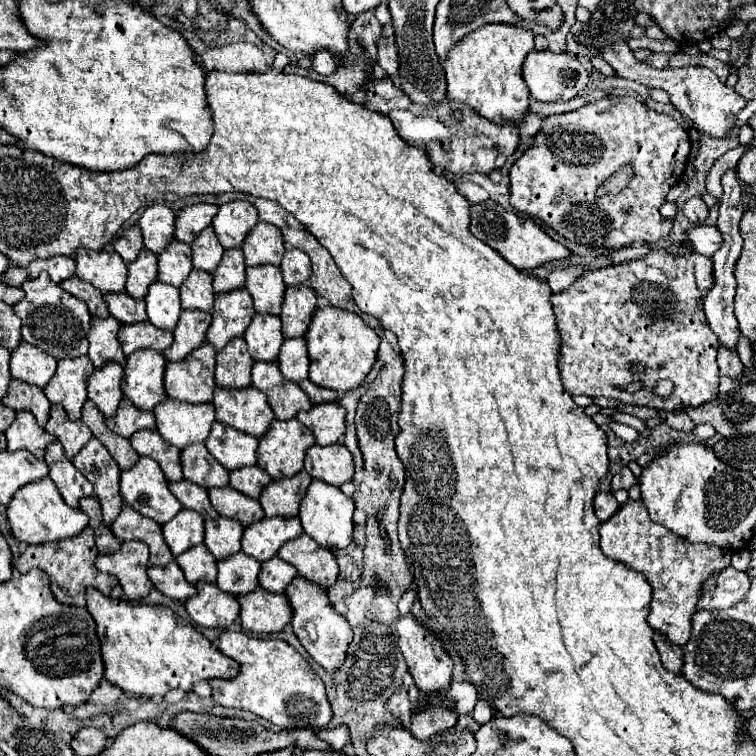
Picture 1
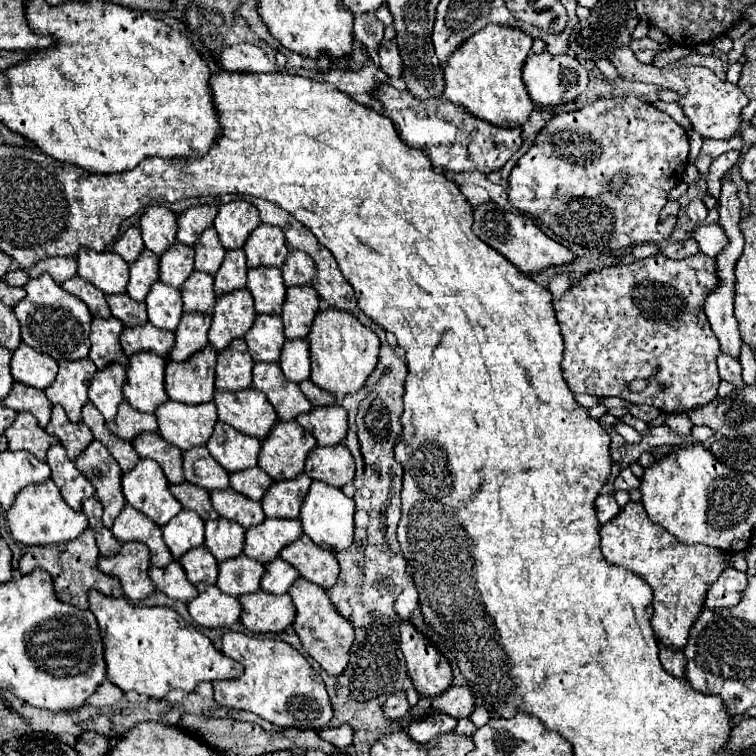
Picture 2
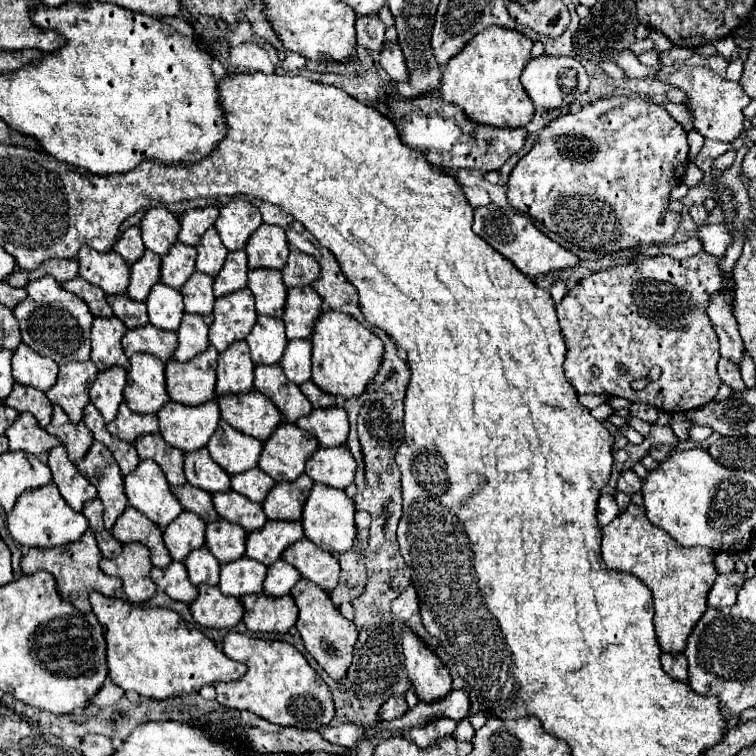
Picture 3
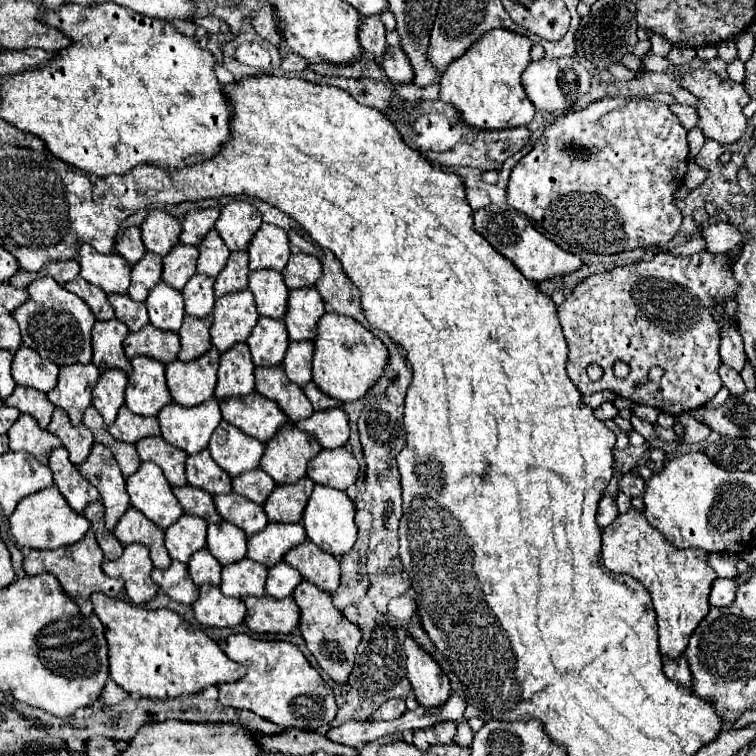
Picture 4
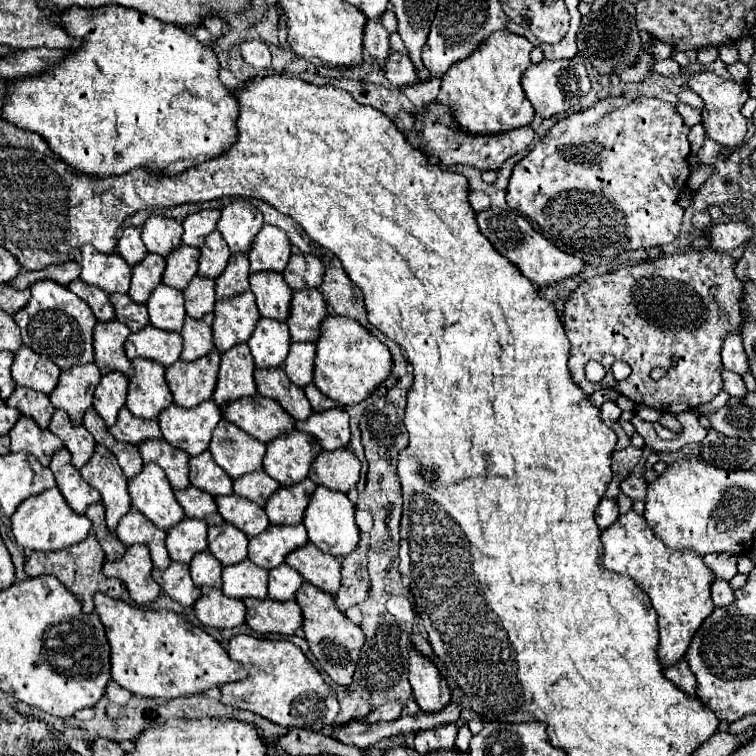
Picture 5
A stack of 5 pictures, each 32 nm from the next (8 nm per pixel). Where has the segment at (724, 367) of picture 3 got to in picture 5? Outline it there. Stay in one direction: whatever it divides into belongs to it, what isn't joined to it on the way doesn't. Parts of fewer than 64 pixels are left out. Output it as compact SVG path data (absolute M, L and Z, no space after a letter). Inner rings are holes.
M722 370L722 380L724 380L724 390L730 396L734 396L734 398L744 398L746 396L748 390L746 390L746 386L744 386L744 382L742 382L740 376L736 376L730 370Z

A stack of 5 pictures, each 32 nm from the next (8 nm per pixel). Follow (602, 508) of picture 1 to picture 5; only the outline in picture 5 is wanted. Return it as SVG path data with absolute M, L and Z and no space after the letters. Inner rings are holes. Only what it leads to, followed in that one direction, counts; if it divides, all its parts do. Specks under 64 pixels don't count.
M604 498L596 508L596 524L600 530L606 530L612 522L616 522L618 516L620 516L620 512L618 512L618 504L614 500Z

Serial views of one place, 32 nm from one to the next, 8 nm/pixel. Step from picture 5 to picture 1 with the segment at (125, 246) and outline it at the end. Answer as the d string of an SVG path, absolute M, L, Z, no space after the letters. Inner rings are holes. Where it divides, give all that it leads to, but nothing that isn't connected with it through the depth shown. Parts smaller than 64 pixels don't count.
M130 226L128 230L124 230L124 234L114 242L114 250L124 258L124 262L136 260L142 246L142 232L138 226Z

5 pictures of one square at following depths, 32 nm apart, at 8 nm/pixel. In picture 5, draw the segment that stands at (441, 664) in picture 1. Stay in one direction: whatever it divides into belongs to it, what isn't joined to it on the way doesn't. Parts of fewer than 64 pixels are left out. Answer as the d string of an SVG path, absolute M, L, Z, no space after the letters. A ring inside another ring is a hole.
M410 648L410 686L424 712L440 712L450 704L450 688L438 668L420 652Z

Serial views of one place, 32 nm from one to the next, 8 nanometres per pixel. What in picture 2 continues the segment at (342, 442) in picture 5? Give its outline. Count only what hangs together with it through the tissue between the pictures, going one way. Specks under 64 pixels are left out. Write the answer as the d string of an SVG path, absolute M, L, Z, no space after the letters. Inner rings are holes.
M338 404L312 408L308 414L298 416L296 422L302 428L306 428L308 432L312 428L312 434L318 440L318 446L342 444L342 440L346 438L346 432L348 432L346 410Z

